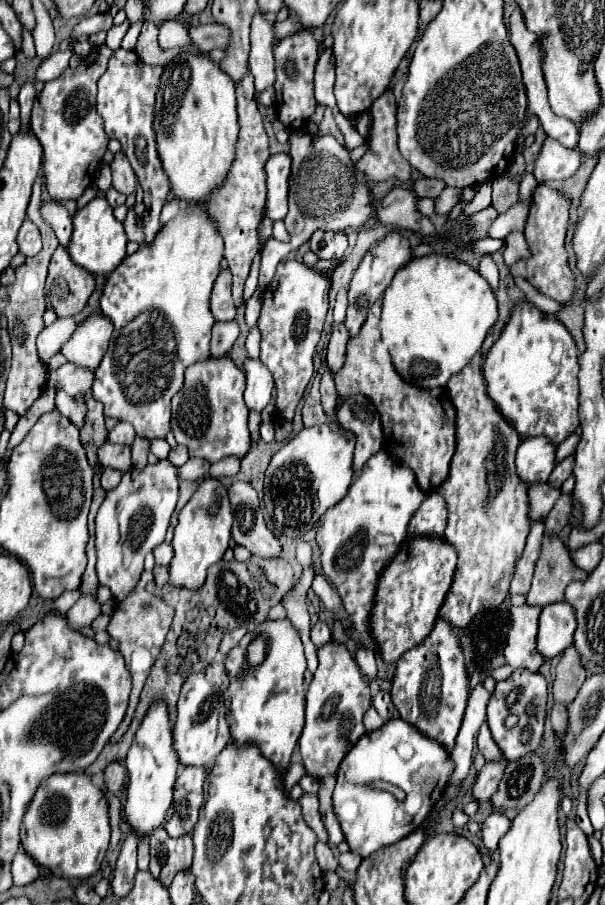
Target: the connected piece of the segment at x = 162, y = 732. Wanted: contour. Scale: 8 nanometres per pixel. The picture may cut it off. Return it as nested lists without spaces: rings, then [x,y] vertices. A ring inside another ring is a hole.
[[[156,703],[156,707],[148,709],[144,715],[136,739],[126,755],[128,767],[128,789],[126,789],[126,805],[124,815],[132,829],[138,835],[150,835],[156,827],[164,823],[166,811],[172,805],[172,787],[176,781],[176,769],[180,761],[176,759],[176,751],[172,749],[172,721],[164,703]]]

